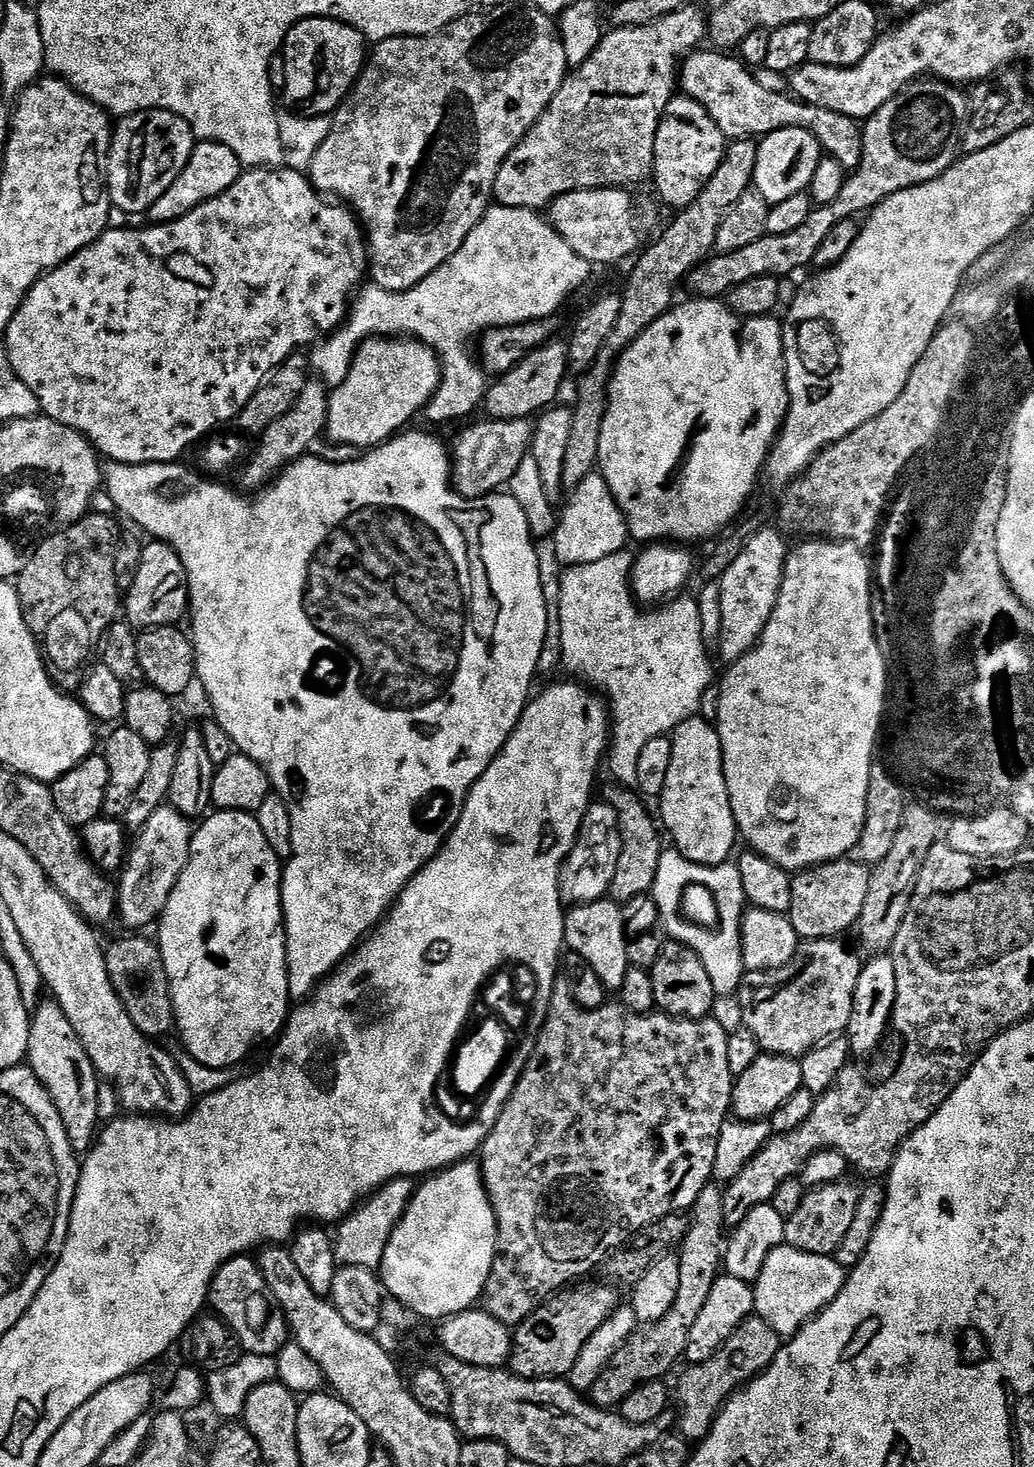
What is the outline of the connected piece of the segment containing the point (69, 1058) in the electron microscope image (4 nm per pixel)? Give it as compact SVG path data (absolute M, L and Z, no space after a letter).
M45 998L34 1008L30 1019L32 1025L28 1039L27 1067L32 1069L50 1094L62 1118L62 1126L66 1126L66 1138L70 1138L73 1152L87 1154L92 1151L92 1145L98 1139L98 1129L102 1124L98 1110L101 1077L94 1062L90 1062L90 1054L86 1054L86 1046L78 1038L74 1026L70 1026L66 1010L62 1010L57 1000Z

